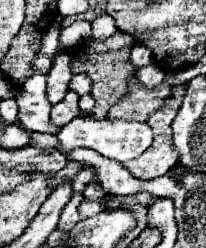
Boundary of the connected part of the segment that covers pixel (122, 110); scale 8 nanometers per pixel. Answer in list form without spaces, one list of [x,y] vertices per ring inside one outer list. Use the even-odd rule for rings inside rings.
[[[136,79],[130,81],[128,93],[124,95],[124,99],[120,99],[116,105],[110,107],[108,111],[108,119],[116,121],[148,121],[148,117],[160,109],[160,105],[164,105],[164,101],[168,101],[168,97],[172,95],[172,87],[166,83],[160,83],[154,89],[146,89],[142,87]]]

